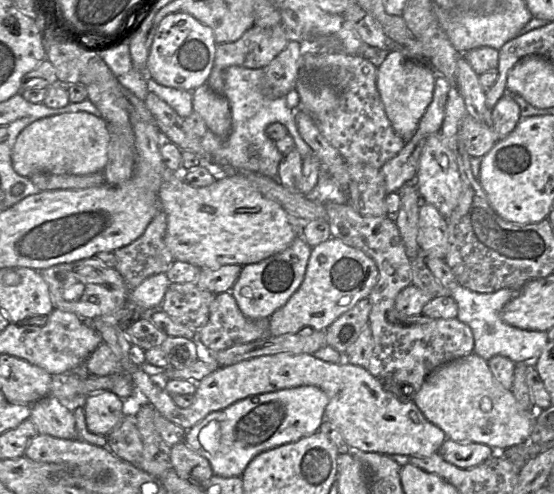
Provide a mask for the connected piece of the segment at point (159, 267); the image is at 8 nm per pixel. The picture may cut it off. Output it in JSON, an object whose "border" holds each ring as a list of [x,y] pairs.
{"border":[[[159,200],[159,210],[148,224],[144,233],[129,245],[114,251],[115,257],[117,259],[115,269],[123,277],[129,291],[136,288],[145,279],[152,275],[166,273],[175,261],[165,244],[166,229],[167,216],[165,211],[160,208]]]}

